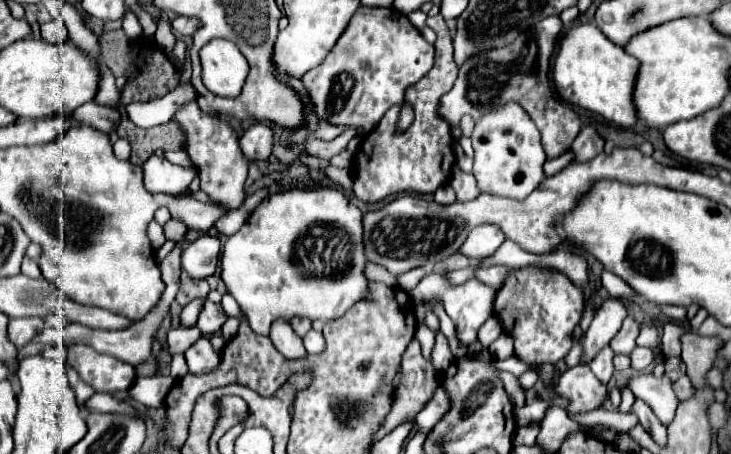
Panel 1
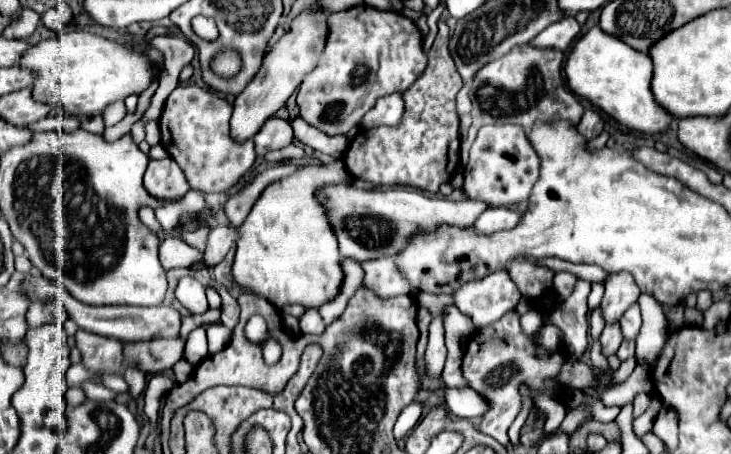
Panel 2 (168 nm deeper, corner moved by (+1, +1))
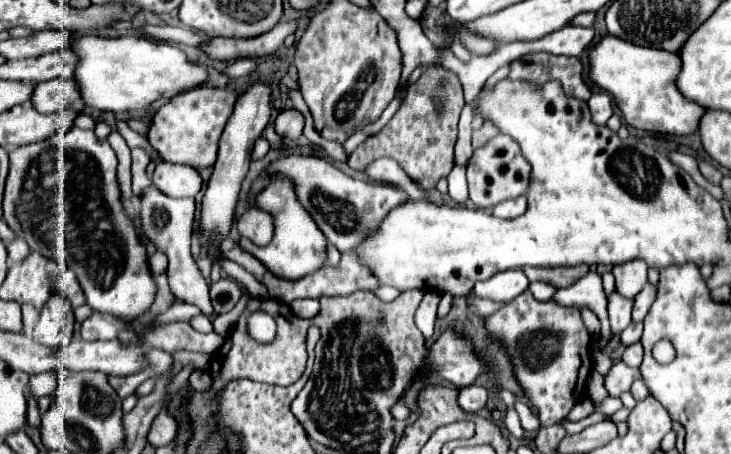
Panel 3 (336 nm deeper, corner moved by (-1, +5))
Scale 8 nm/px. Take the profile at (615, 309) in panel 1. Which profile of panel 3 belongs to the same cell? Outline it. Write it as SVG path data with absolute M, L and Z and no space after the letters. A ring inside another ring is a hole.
M629 261L623 265L615 265L613 275L615 275L615 291L625 299L633 299L647 283L647 265L643 265L643 261Z

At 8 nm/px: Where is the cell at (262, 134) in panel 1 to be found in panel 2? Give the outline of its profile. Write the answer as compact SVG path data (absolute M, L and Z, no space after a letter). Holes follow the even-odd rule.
M271 117L263 127L261 131L253 137L255 141L255 149L257 149L257 155L263 157L267 151L271 149L283 149L287 145L293 143L293 129L291 129L291 123L285 121L285 119L279 119L279 117Z

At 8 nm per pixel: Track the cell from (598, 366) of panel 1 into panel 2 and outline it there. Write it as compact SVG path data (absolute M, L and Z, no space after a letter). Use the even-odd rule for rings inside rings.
M615 321L613 325L605 325L603 333L601 333L601 345L603 345L603 353L617 353L619 345L621 345L623 337L621 337L621 325L619 321Z

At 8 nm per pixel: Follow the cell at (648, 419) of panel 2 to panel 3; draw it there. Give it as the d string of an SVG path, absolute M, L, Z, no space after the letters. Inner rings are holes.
M623 361L615 363L609 369L609 373L605 375L605 379L603 379L605 381L605 387L607 387L607 391L609 391L611 397L619 397L621 393L629 391L631 385L633 385L633 381L637 380L643 380L639 369L633 369L629 365L625 365Z

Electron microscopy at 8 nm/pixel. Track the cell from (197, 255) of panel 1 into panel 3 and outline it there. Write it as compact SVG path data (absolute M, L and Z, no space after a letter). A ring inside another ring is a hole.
M257 207L247 209L235 223L239 235L251 239L255 245L267 245L273 237L273 221L269 213L263 213Z

